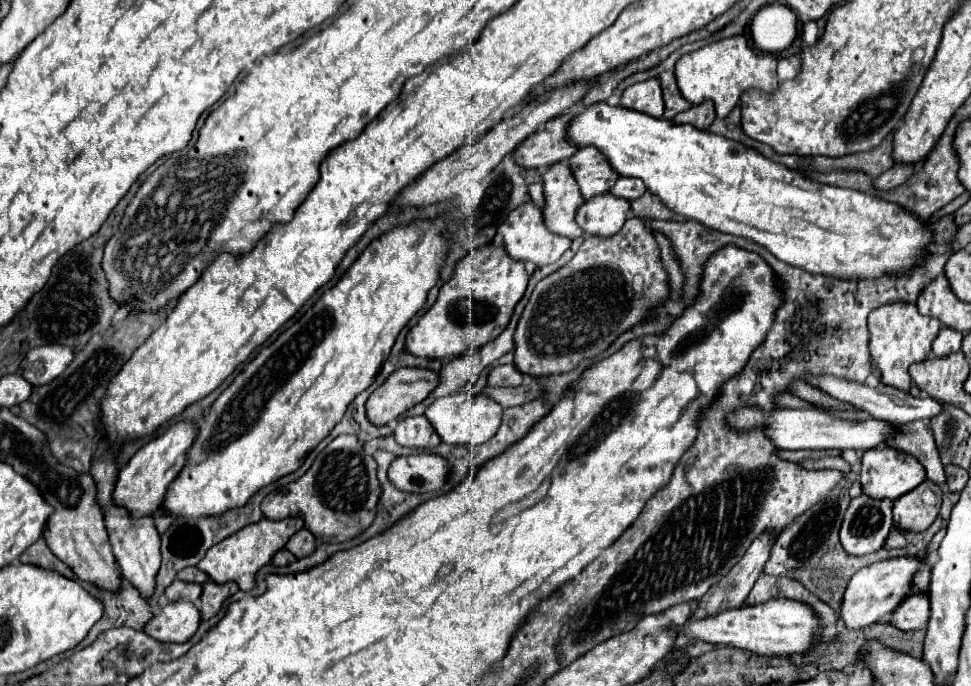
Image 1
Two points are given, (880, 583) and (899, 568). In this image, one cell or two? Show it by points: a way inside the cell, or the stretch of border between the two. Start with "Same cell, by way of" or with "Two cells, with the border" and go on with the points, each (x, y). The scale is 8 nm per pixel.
Same cell, by way of (886, 580)

